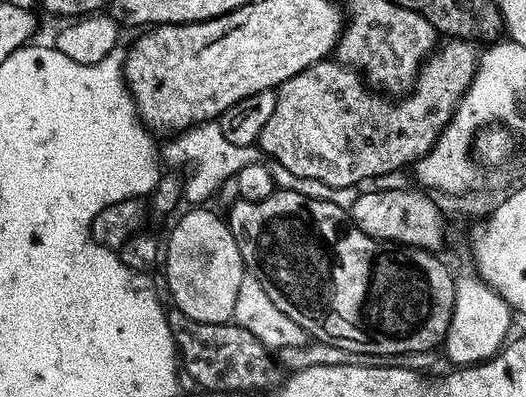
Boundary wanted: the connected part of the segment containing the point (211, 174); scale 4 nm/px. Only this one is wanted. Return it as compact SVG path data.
M218 121L195 124L181 133L176 133L166 146L162 147L162 159L173 166L191 166L192 174L184 181L184 199L199 206L212 198L226 181L234 179L242 167L258 163L261 153L256 145L238 146L225 138Z

